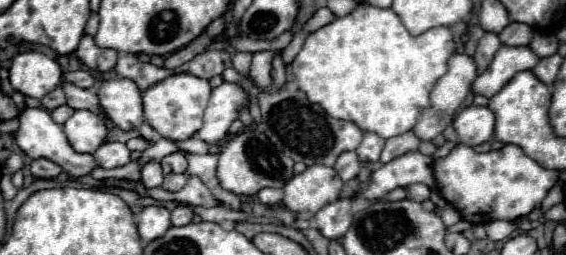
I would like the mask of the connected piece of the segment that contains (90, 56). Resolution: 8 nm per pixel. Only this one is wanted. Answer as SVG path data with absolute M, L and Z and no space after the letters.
M84 35L78 49L76 49L76 57L92 71L112 71L116 67L116 59L118 53L114 49L102 49L94 43L94 39L90 35Z

